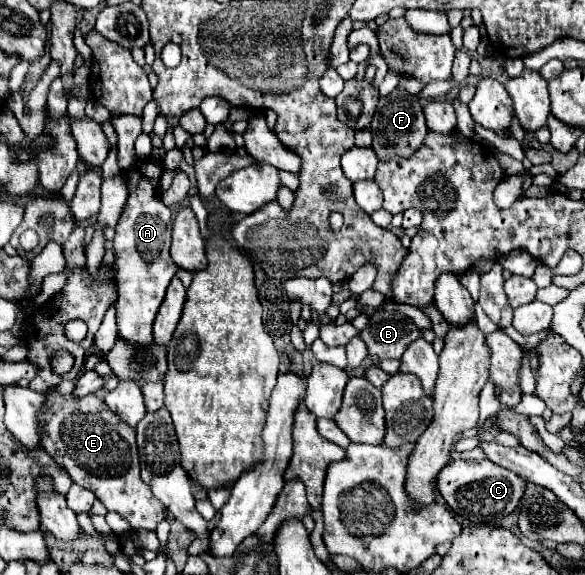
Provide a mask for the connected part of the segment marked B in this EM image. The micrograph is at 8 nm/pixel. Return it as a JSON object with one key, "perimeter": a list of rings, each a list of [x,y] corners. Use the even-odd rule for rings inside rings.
{"perimeter":[[[377,312],[369,318],[367,328],[363,328],[357,336],[367,344],[371,358],[387,360],[401,358],[405,348],[413,340],[421,338],[421,332],[407,316]]]}

